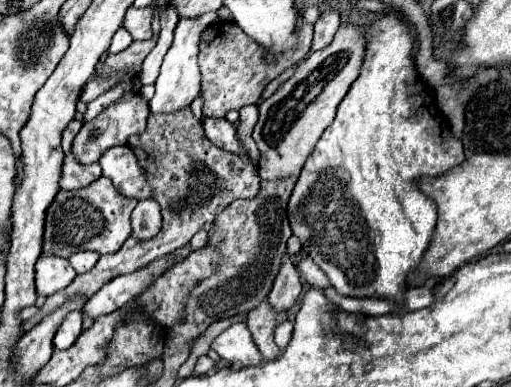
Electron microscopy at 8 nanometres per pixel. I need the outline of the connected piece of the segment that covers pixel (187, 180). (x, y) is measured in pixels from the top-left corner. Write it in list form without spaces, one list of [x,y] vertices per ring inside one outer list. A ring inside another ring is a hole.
[[[190,107],[176,111],[172,115],[152,113],[148,117],[146,131],[140,133],[136,139],[128,139],[128,147],[136,153],[138,163],[148,173],[154,199],[162,207],[164,223],[160,233],[150,241],[138,241],[130,237],[118,253],[102,255],[96,267],[84,275],[78,275],[72,281],[72,285],[66,287],[66,291],[58,291],[56,295],[46,297],[46,303],[40,307],[40,311],[32,319],[22,323],[22,333],[30,331],[46,315],[50,315],[54,309],[58,309],[72,297],[88,299],[104,283],[124,273],[134,273],[136,269],[146,267],[154,259],[164,257],[176,251],[178,247],[184,247],[192,239],[192,235],[200,231],[204,223],[212,223],[224,207],[228,207],[236,199],[252,199],[260,187],[260,177],[252,165],[252,159],[248,155],[232,155],[230,151],[220,151],[220,147],[214,147],[210,139],[204,135],[202,121],[194,119]],[[170,201],[180,203],[180,213],[174,213],[170,209],[168,205]]]

